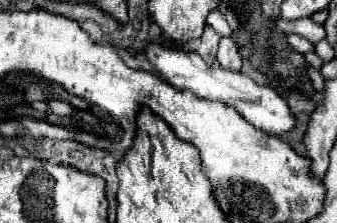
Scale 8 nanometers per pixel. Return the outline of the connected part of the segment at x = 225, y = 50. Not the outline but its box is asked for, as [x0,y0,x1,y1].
[216,37,242,71]

